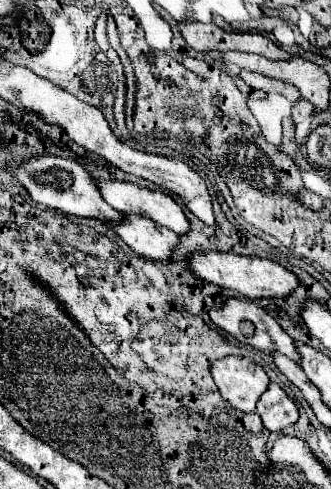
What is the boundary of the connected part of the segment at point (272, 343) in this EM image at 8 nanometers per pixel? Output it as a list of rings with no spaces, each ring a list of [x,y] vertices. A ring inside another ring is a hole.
[[[227,297],[219,307],[209,309],[207,313],[209,313],[209,319],[217,327],[231,333],[237,341],[241,341],[245,345],[253,345],[253,347],[257,347],[257,349],[261,349],[265,353],[279,351],[279,353],[291,357],[293,361],[299,361],[299,353],[297,353],[297,349],[293,345],[293,339],[281,329],[281,325],[263,307],[259,307],[251,299],[247,299],[247,297]],[[247,327],[251,327],[251,333],[247,333]]]

